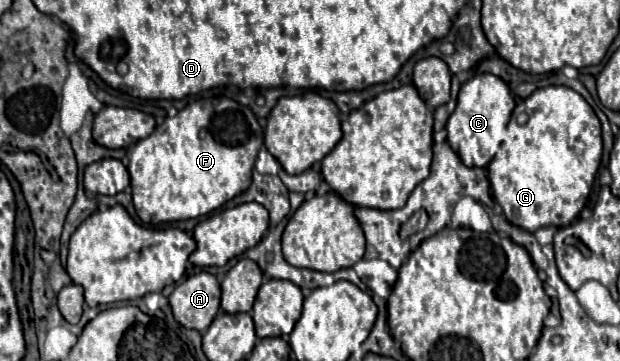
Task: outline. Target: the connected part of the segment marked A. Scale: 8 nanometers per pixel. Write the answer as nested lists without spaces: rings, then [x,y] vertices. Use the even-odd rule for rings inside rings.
[[[202,271],[180,283],[168,299],[178,323],[204,333],[220,311],[220,295],[218,279]]]

